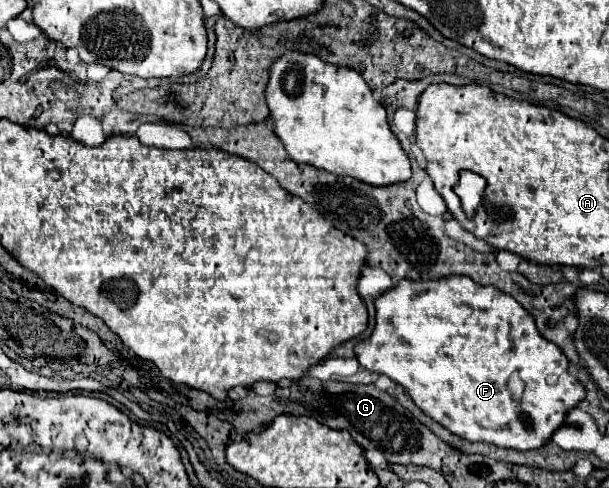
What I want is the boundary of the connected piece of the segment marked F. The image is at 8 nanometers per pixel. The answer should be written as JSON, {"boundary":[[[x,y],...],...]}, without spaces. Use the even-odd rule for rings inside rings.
{"boundary":[[[452,275],[452,277],[444,277],[444,279],[436,279],[436,281],[410,281],[404,279],[400,281],[394,289],[386,291],[384,295],[380,295],[376,299],[376,327],[370,339],[362,341],[356,345],[356,357],[360,361],[362,367],[366,367],[368,371],[374,373],[384,373],[388,375],[392,381],[400,383],[406,393],[412,397],[412,401],[434,421],[438,421],[440,425],[444,425],[450,433],[468,439],[468,441],[486,441],[498,447],[510,447],[510,449],[518,449],[518,451],[528,451],[528,449],[540,449],[544,447],[550,439],[552,433],[564,425],[566,415],[570,409],[574,409],[584,397],[586,397],[586,389],[584,385],[568,371],[568,359],[562,353],[562,349],[558,345],[554,345],[552,341],[540,337],[532,315],[514,301],[514,297],[502,293],[496,287],[484,287],[480,283],[474,283],[470,277],[460,277],[460,275]]]}

